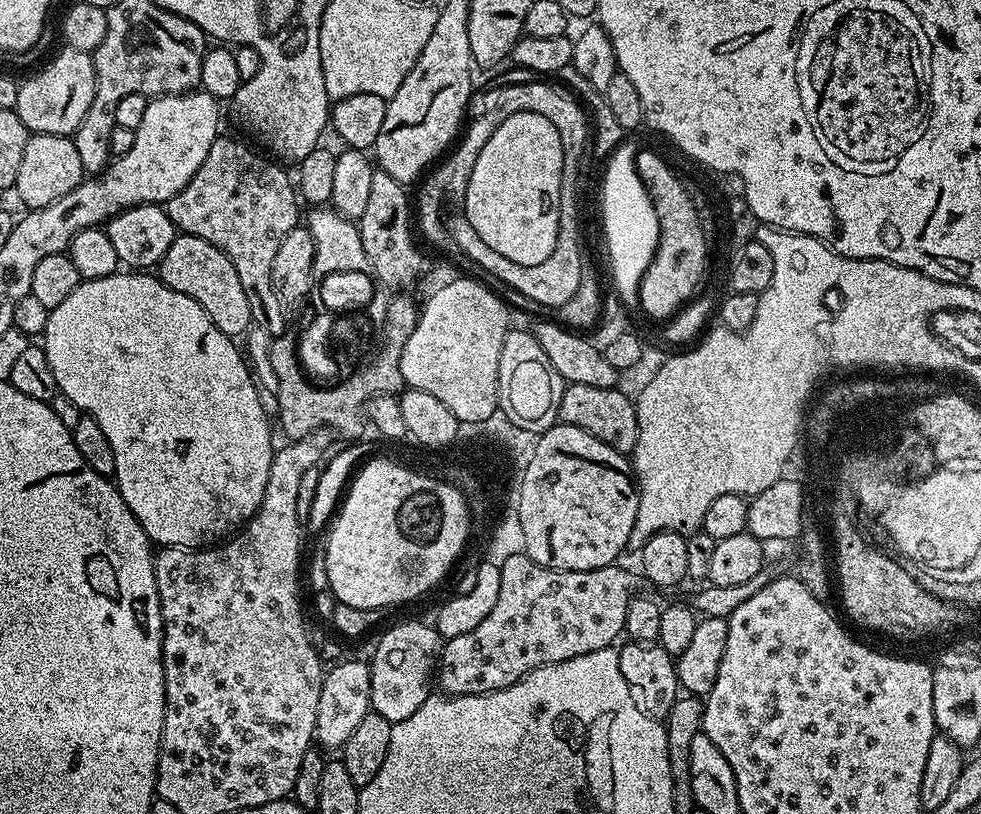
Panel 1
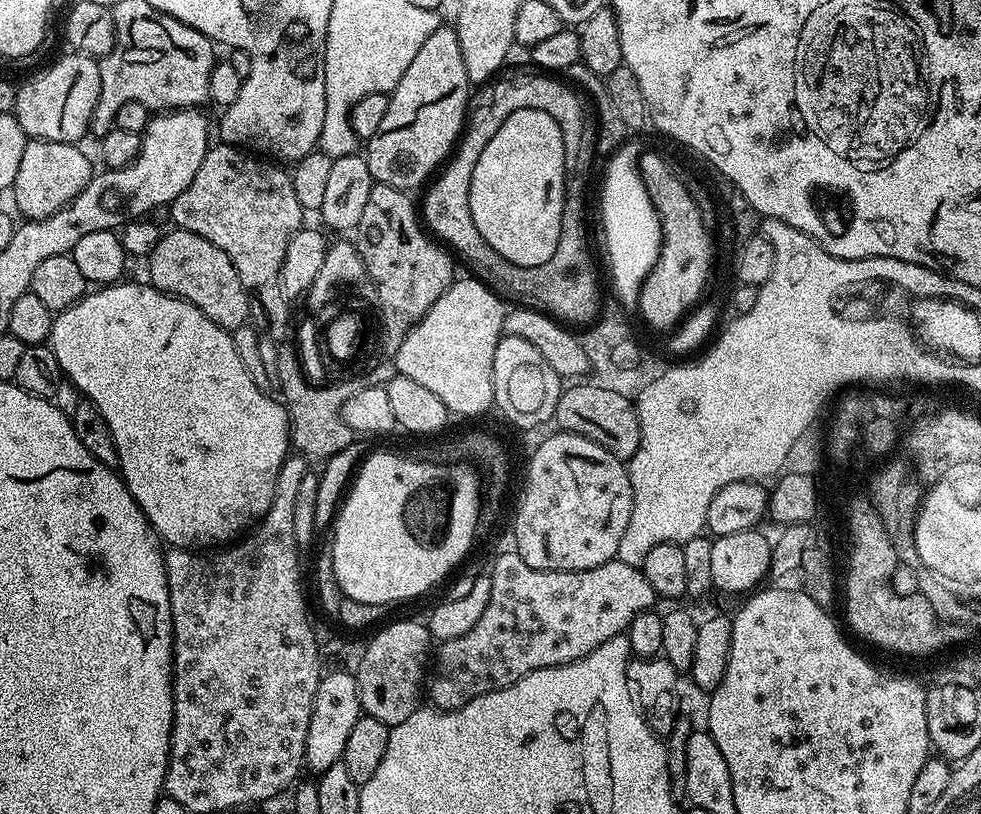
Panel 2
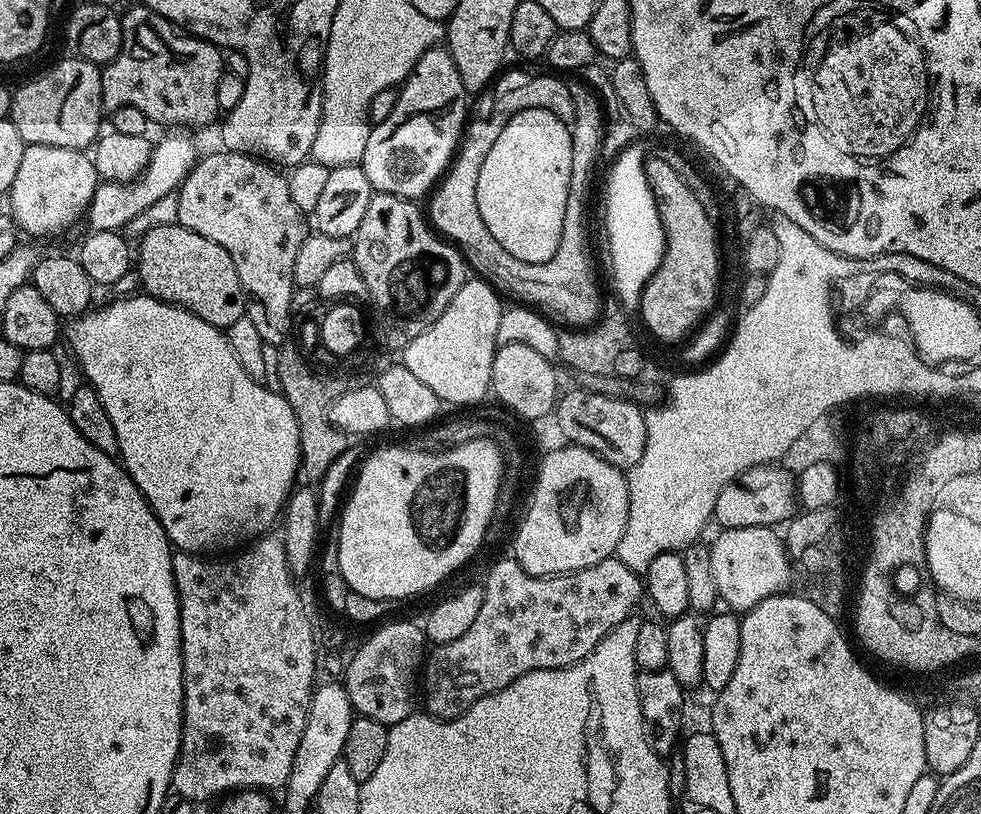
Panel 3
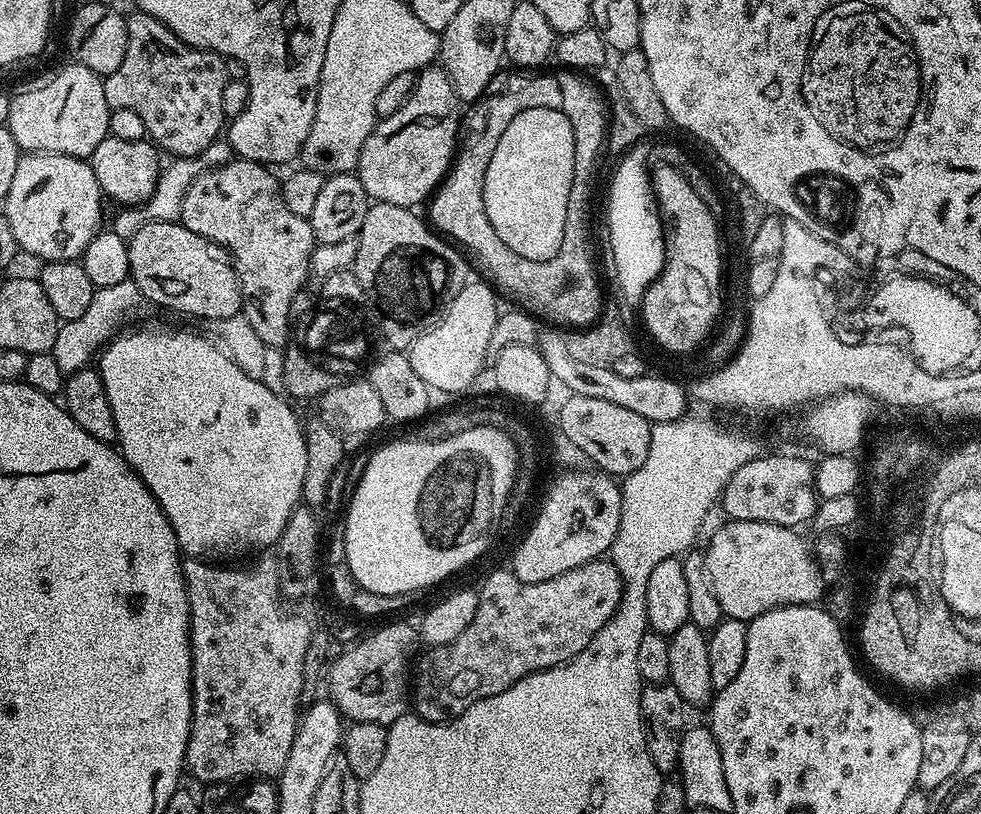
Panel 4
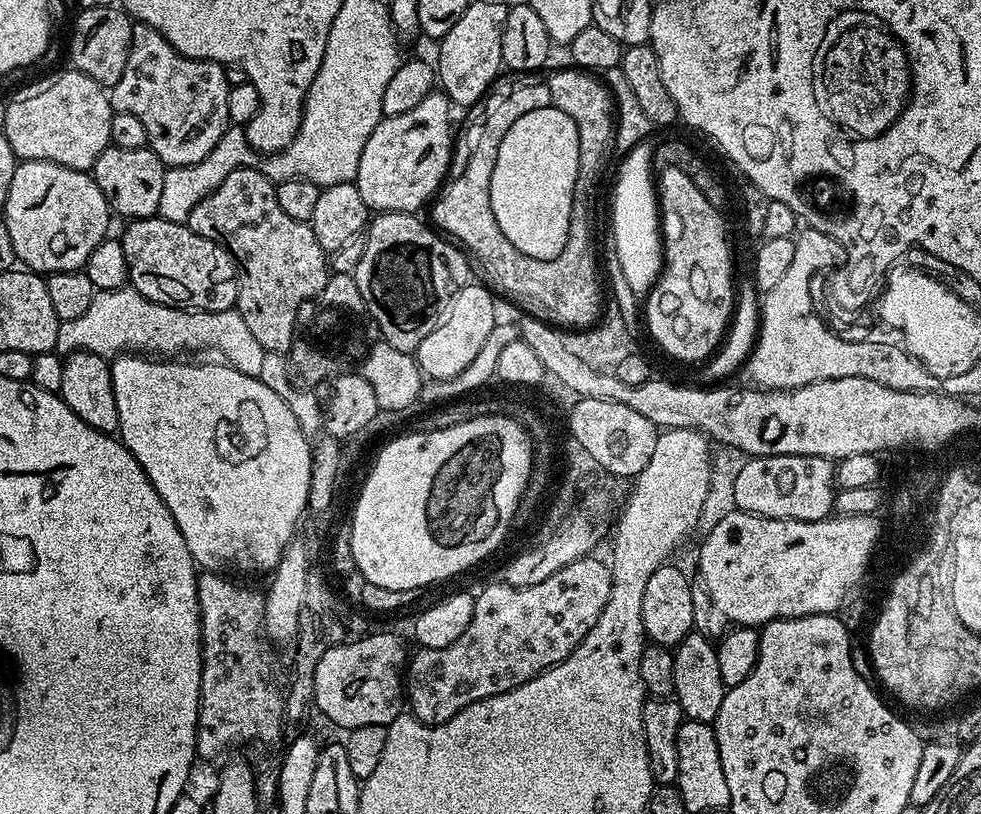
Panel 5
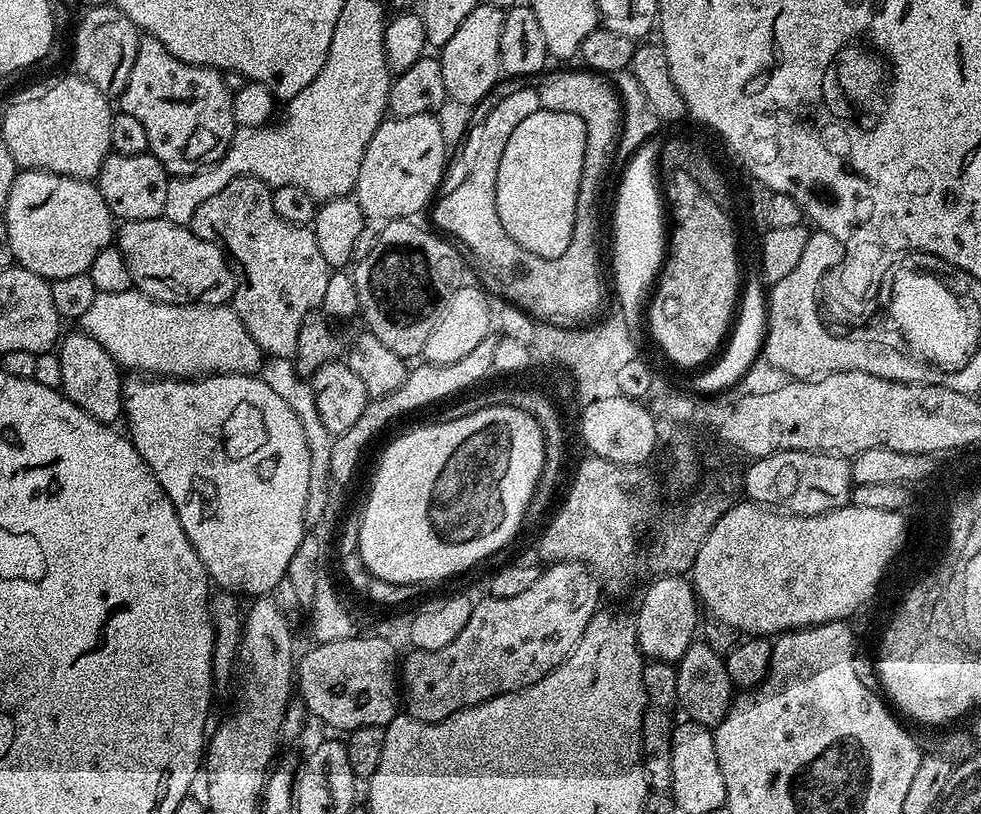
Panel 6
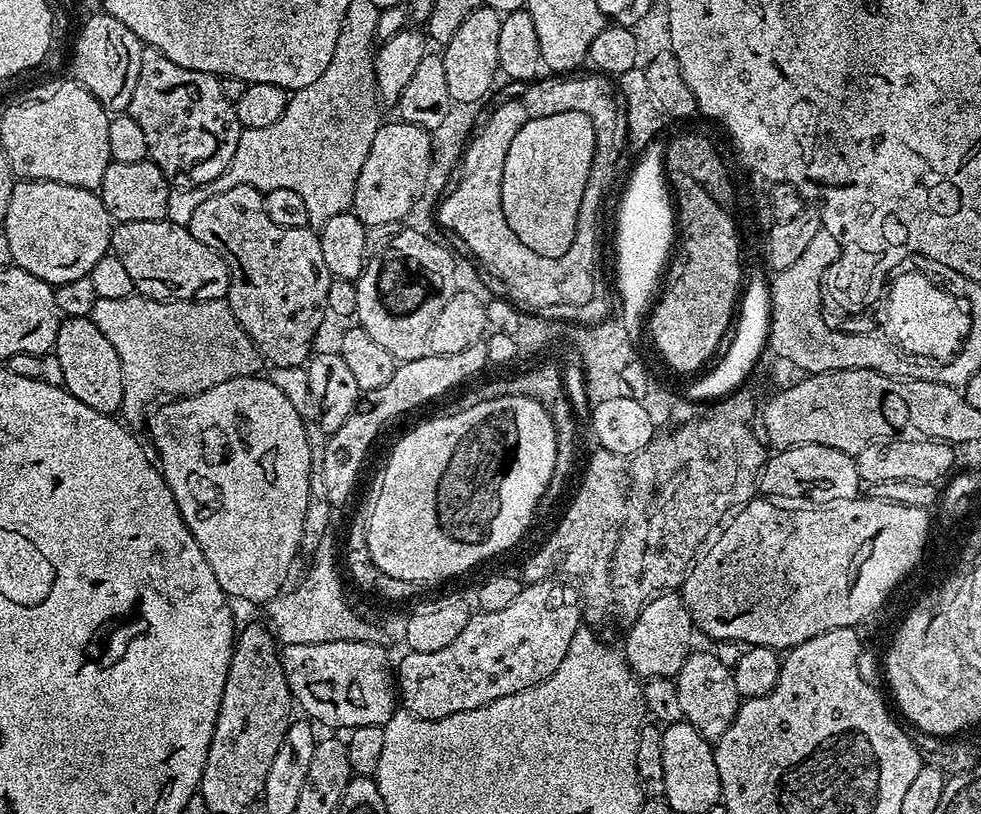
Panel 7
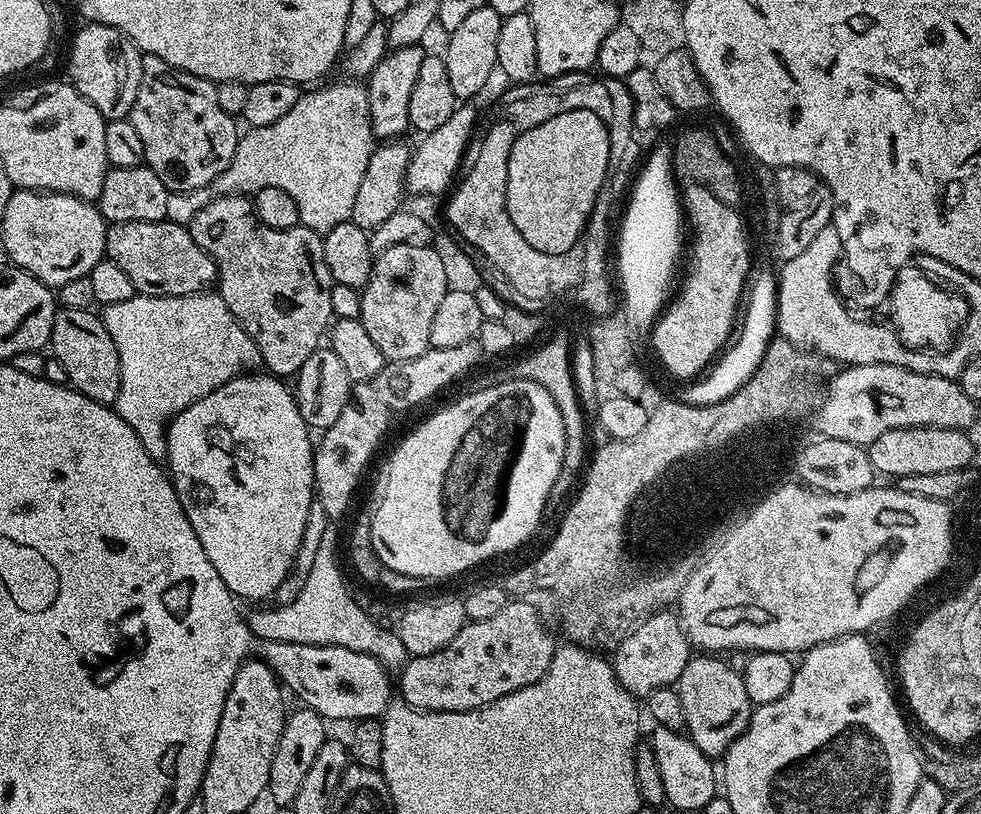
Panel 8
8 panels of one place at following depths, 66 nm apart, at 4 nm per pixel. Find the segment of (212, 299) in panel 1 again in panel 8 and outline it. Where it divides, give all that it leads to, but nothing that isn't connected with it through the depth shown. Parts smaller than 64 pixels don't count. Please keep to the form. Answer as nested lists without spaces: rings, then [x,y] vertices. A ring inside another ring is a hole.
[[[165,218],[158,222],[122,222],[109,227],[106,234],[104,254],[114,262],[134,282],[137,293],[141,296],[193,296],[195,292],[211,289],[217,283],[216,263],[212,256],[194,242],[187,227],[183,224],[174,224]]]

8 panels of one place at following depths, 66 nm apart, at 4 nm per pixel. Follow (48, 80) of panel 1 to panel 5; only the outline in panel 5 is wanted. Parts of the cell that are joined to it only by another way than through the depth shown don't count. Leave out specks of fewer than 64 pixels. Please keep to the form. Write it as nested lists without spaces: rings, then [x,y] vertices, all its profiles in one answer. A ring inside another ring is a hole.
[[[67,70],[49,88],[24,96],[21,100],[7,101],[6,122],[2,135],[10,142],[17,161],[45,160],[58,166],[88,172],[94,166],[98,154],[112,143],[110,118],[112,102],[105,85],[94,82],[86,74]]]

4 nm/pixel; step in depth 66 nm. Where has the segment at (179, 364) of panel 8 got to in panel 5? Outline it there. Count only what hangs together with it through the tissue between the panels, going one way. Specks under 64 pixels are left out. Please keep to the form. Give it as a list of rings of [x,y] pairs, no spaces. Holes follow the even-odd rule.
[[[125,286],[122,288],[115,288],[114,290],[106,290],[105,292],[96,291],[94,298],[90,302],[89,308],[86,310],[86,314],[80,315],[79,318],[70,318],[69,320],[62,320],[58,326],[58,338],[56,339],[55,351],[59,353],[61,357],[67,358],[72,355],[73,352],[98,352],[105,357],[112,358],[120,354],[151,354],[156,358],[176,358],[181,354],[188,354],[184,352],[200,352],[203,348],[217,348],[218,351],[224,352],[223,359],[232,368],[237,368],[242,374],[247,376],[258,377],[261,373],[262,360],[265,354],[263,346],[258,342],[258,338],[254,338],[254,334],[250,334],[250,329],[246,327],[246,322],[242,322],[240,313],[233,310],[231,312],[197,312],[195,310],[189,310],[187,308],[172,308],[168,304],[159,304],[154,302],[150,298],[146,298],[142,293],[136,291],[131,286]]]

